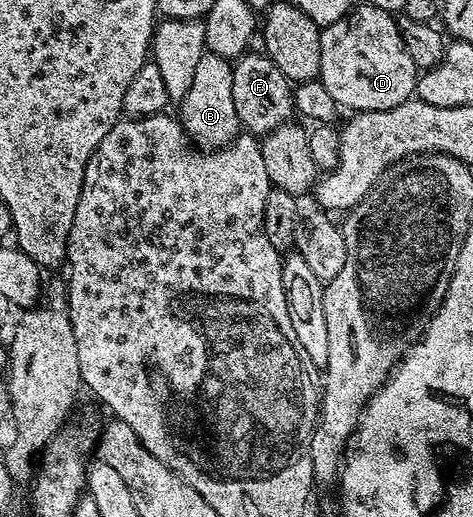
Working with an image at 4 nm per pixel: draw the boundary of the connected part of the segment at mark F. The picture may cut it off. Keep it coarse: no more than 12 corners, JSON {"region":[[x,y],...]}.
{"region":[[264,52],[233,64],[242,129],[258,138],[295,116],[294,85]]}

